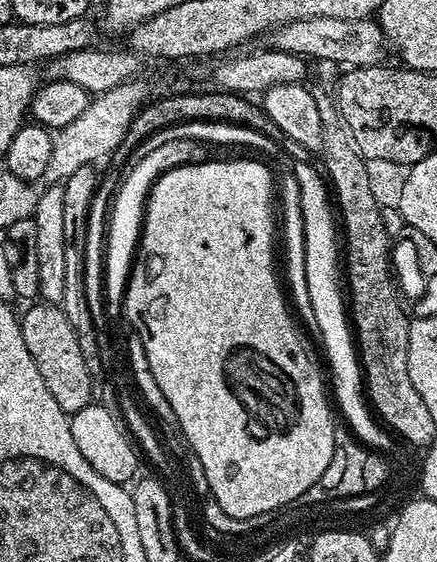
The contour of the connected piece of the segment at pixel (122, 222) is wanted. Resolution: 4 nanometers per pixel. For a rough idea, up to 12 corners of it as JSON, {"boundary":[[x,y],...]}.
{"boundary":[[180,139],[149,152],[123,176],[110,247],[122,269],[137,254],[146,203],[169,169],[211,160],[209,144]]}

